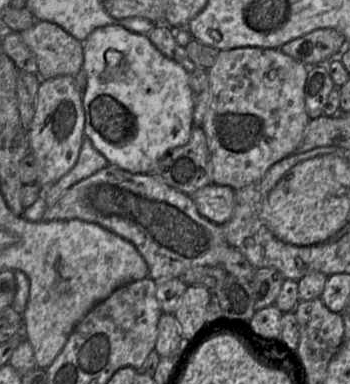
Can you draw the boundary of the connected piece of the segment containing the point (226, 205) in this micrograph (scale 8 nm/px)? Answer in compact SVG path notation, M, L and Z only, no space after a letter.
M211 183L189 196L201 216L217 225L224 225L234 211L234 192L229 186Z

